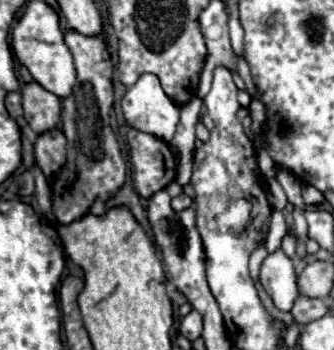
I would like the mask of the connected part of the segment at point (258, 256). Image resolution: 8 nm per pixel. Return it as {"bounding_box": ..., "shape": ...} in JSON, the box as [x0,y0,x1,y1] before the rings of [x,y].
{"bounding_box":[250,246,268,280],"shape":[[[258,246],[252,254],[250,254],[250,276],[256,280],[258,278],[258,272],[260,272],[260,264],[264,260],[264,256],[268,256],[266,248],[264,246]]]}

